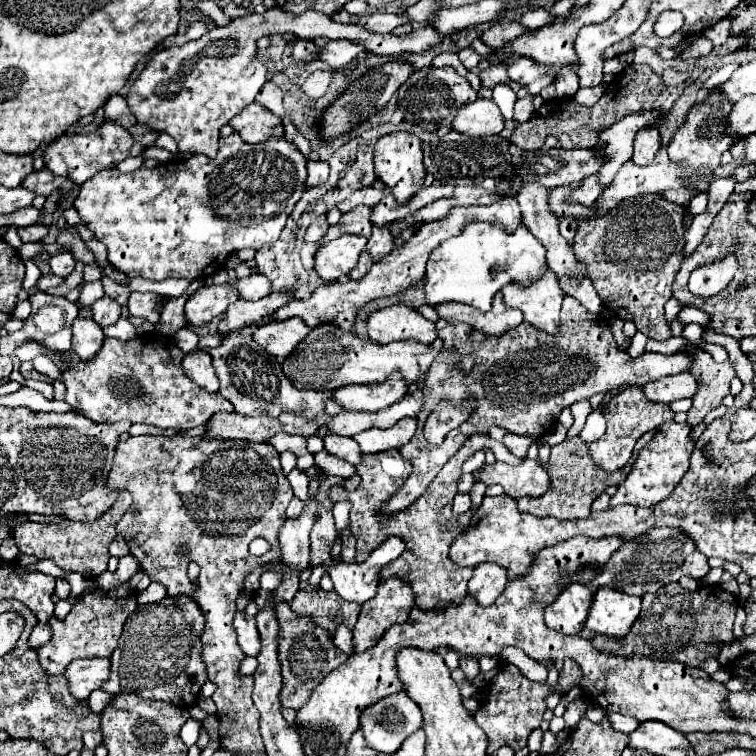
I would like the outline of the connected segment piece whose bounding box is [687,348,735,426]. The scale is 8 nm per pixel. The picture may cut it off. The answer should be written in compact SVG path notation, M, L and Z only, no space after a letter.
M687 348L693 352L693 366L691 374L699 382L699 390L693 398L693 408L687 412L689 414L689 424L697 426L701 424L709 410L719 407L723 403L723 398L729 394L729 384L731 378L735 376L733 364L727 360L723 364L717 364L711 354L699 350L699 348Z

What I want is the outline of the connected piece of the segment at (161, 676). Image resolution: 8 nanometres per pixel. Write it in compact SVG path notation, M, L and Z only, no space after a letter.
M165 596L155 604L139 606L125 622L119 646L111 654L111 676L103 688L113 694L133 692L143 698L171 702L181 708L191 708L197 704L203 712L215 714L215 702L199 696L201 686L207 682L205 664L201 660L203 630L205 618L189 596Z

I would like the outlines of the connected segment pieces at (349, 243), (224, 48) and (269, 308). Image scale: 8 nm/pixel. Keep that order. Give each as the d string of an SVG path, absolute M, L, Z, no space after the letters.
M343 234L337 240L331 240L315 254L315 270L325 282L335 282L339 276L349 274L357 262L361 252L365 250L367 238L355 234Z
M247 14L233 18L227 26L217 26L203 34L199 40L155 52L125 94L129 110L133 112L137 122L147 124L157 132L171 134L179 144L179 152L205 154L213 158L217 154L221 126L229 124L233 116L237 116L247 104L251 104L267 82L267 66L257 58L257 40L265 36L261 28L261 16L263 14Z
M285 290L285 292L273 292L261 300L255 300L255 302L237 300L229 306L229 312L221 320L219 332L227 334L227 332L233 332L233 330L239 330L245 326L261 326L263 320L265 322L271 320L275 310L293 298L295 298L293 290Z

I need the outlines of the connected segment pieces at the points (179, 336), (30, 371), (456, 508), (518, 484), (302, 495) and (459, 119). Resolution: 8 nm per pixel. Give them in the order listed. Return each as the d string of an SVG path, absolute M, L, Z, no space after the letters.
M181 328L181 330L173 336L173 342L177 342L177 346L179 346L185 354L189 354L189 352L193 352L193 350L199 350L199 338L197 338L197 334L195 334L193 330L189 330L189 328Z
M23 362L23 364L19 366L19 372L21 372L21 376L23 376L23 378L33 378L33 380L41 380L41 382L53 382L49 376L39 374L39 372L33 368L33 364L31 364L31 362Z
M457 494L455 496L455 502L453 502L453 512L455 514L463 514L463 512L467 512L471 508L471 498L469 498L469 494Z
M525 458L519 466L509 466L503 462L495 462L491 466L481 468L481 482L487 486L501 484L503 492L513 500L523 496L539 498L549 490L549 474L535 462Z
M293 468L293 470L287 474L287 480L291 482L291 486L293 486L293 490L295 490L295 496L297 496L301 502L309 502L309 492L307 492L309 480L307 480L305 472L299 470L299 468Z
M479 98L475 102L461 106L461 110L457 110L451 128L471 138L497 136L503 130L503 118L493 100Z

